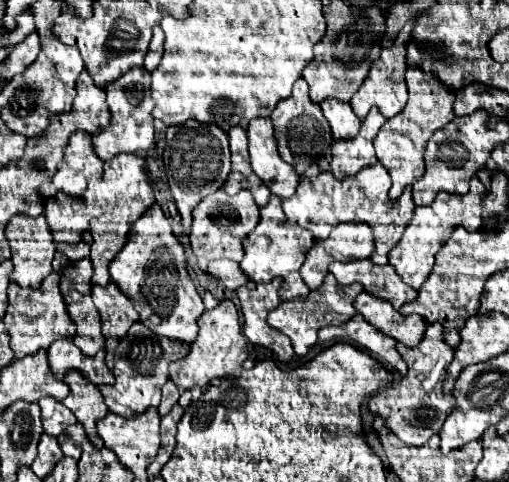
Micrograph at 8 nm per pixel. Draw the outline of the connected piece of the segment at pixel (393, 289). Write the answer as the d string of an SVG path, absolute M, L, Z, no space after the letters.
M361 259L351 263L331 263L329 271L339 285L351 285L353 281L361 283L367 293L393 303L395 309L417 299L417 291L403 283L391 265L373 265L369 259Z

